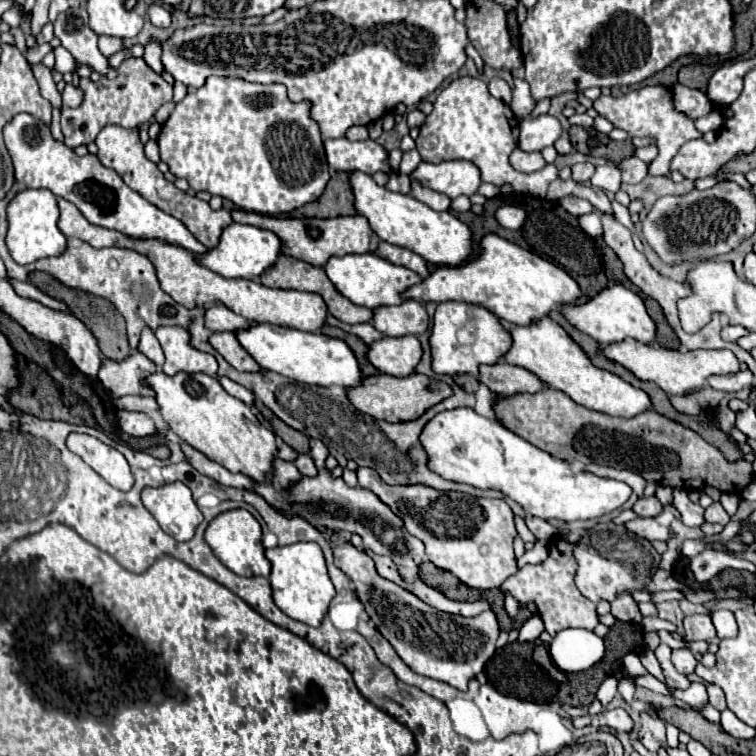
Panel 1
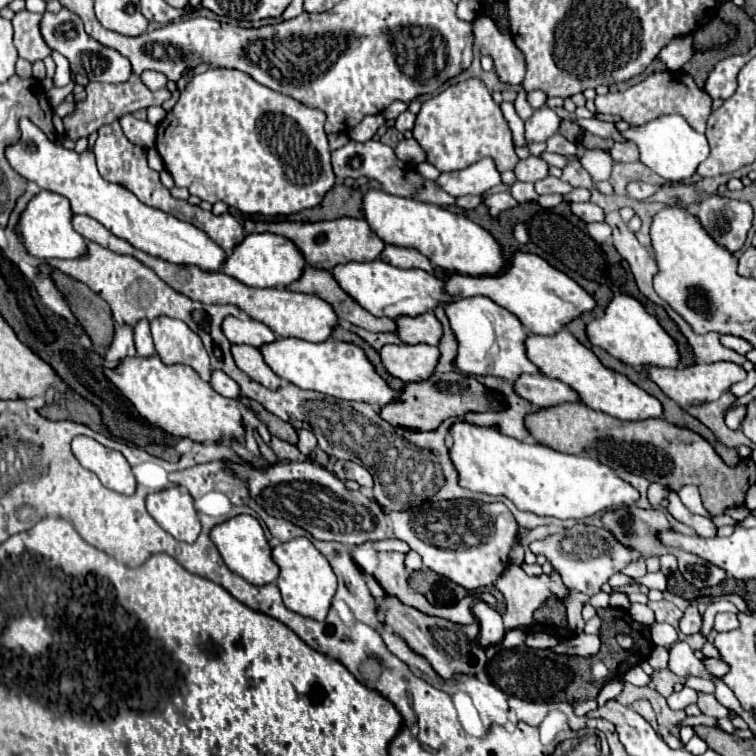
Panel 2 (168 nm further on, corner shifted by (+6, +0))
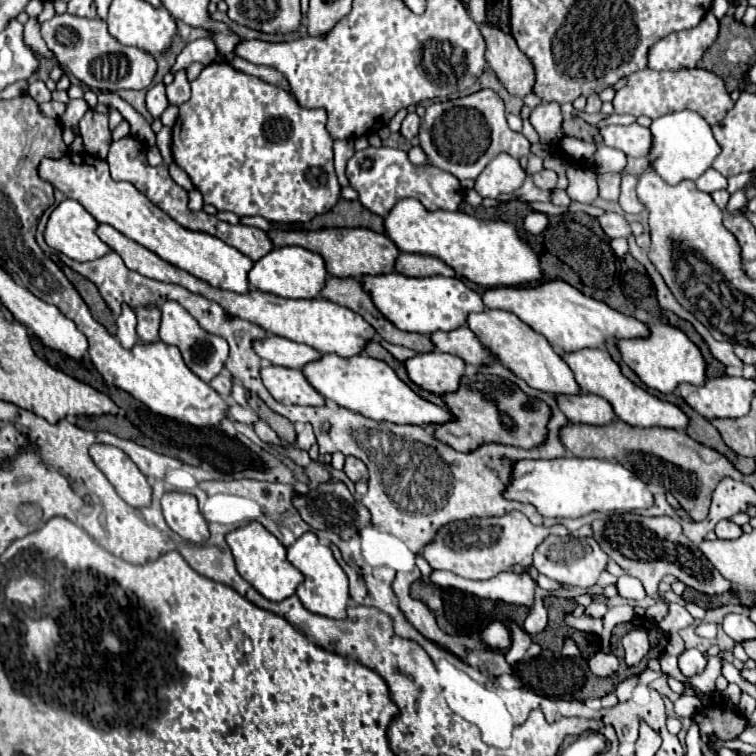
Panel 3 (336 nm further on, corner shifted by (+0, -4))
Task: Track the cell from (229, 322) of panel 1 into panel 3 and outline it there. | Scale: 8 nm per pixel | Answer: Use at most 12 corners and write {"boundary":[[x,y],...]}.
{"boundary":[[269,334],[255,352],[275,366],[321,360],[307,344]]}

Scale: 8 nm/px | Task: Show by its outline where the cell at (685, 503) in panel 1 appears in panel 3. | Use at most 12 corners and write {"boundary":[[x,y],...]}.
{"boundary":[[731,520],[715,526],[717,538],[733,540],[743,534],[741,526]]}

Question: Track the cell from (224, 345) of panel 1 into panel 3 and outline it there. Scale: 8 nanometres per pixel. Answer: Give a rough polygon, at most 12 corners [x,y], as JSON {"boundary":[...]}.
{"boundary":[[269,366],[263,384],[281,404],[325,406],[303,372]]}

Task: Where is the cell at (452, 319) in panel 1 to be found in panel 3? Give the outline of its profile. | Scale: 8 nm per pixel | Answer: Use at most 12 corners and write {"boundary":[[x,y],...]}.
{"boundary":[[505,310],[467,324],[531,388],[581,394],[543,334]]}

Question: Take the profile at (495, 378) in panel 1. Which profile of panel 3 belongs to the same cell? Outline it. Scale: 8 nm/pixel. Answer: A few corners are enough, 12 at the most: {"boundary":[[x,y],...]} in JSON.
{"boundary":[[595,394],[557,396],[573,424],[605,426],[613,406]]}

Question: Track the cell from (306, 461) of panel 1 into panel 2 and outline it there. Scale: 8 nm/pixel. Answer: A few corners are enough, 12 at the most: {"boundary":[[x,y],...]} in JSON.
{"boundary":[[271,440],[271,448],[281,460],[299,460],[297,446]]}

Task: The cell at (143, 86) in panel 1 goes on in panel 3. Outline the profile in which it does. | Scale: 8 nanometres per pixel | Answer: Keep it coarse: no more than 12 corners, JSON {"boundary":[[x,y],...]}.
{"boundary":[[185,70],[175,72],[167,86],[169,104],[189,100],[189,80]]}

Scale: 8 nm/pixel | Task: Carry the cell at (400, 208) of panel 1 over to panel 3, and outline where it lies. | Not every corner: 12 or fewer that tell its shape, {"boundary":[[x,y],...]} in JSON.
{"boundary":[[401,200],[385,218],[401,252],[489,286],[543,282],[503,220]]}

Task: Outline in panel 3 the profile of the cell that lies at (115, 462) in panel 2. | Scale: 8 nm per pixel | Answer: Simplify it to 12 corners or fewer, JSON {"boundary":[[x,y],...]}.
{"boundary":[[123,450],[89,454],[127,504],[151,504],[147,476]]}

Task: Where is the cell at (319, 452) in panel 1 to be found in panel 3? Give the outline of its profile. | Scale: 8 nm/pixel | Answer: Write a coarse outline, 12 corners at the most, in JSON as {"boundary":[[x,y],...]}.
{"boundary":[[307,422],[299,426],[297,442],[299,448],[309,450],[315,444],[313,426]]}

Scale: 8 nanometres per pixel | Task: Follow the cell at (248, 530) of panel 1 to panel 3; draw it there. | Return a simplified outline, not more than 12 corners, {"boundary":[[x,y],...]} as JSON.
{"boundary":[[259,522],[227,534],[239,574],[267,600],[295,594],[303,574]]}

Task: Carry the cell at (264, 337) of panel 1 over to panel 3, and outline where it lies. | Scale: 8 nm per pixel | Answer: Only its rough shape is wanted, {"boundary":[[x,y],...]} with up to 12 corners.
{"boundary":[[325,354],[303,374],[327,400],[413,426],[455,416],[385,362]]}

